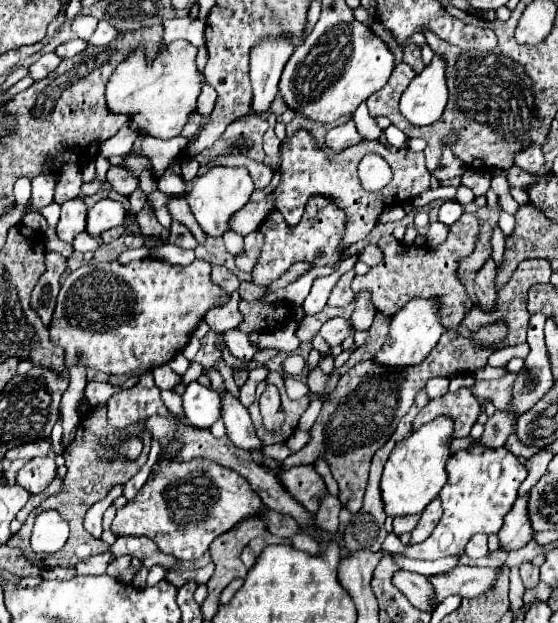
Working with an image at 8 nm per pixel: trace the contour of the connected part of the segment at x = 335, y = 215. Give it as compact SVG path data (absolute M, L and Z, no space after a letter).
M325 195L309 197L303 219L295 227L287 225L279 211L271 211L269 217L259 227L259 231L263 233L263 247L261 247L261 255L255 263L255 267L251 271L253 283L269 285L273 279L277 279L281 273L285 273L289 265L293 265L297 261L311 261L315 265L335 265L335 263L343 261L347 255L347 249L341 245L343 235L345 235L345 225L347 225L345 211L333 199L329 199Z

